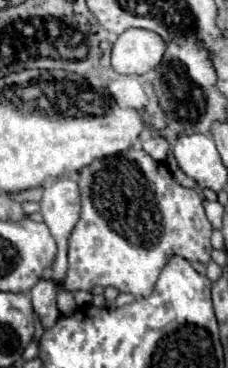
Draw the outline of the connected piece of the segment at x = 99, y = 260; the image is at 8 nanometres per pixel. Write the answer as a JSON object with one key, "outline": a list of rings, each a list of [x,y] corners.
{"outline":[[[130,147],[122,153],[96,159],[80,171],[78,185],[82,197],[82,215],[76,227],[72,229],[68,241],[66,277],[62,279],[62,283],[56,283],[54,279],[40,279],[30,291],[34,313],[40,317],[44,329],[52,327],[60,317],[60,311],[56,307],[56,297],[60,289],[76,293],[76,291],[90,291],[96,285],[102,287],[112,285],[118,291],[132,293],[136,297],[148,297],[152,293],[152,287],[156,285],[162,267],[168,263],[172,255],[180,255],[188,261],[200,261],[200,263],[210,261],[212,225],[204,215],[200,195],[194,189],[178,185],[166,163],[154,161],[146,151]]]}

